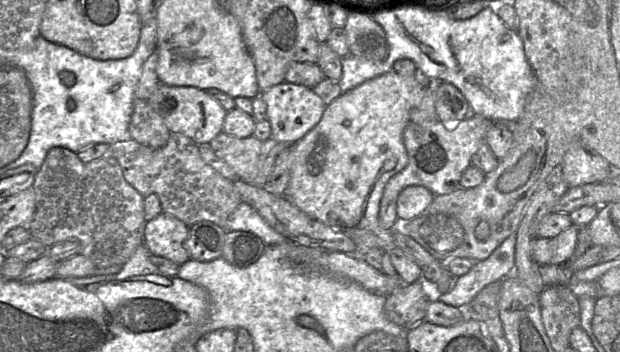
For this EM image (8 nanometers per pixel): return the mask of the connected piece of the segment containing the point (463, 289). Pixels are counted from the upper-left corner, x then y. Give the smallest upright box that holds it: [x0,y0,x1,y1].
[437,233,516,310]

